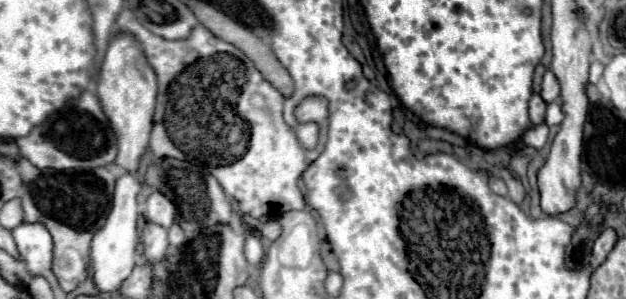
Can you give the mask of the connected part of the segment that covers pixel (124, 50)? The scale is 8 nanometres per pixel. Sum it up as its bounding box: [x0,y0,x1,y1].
[97,33,157,173]

